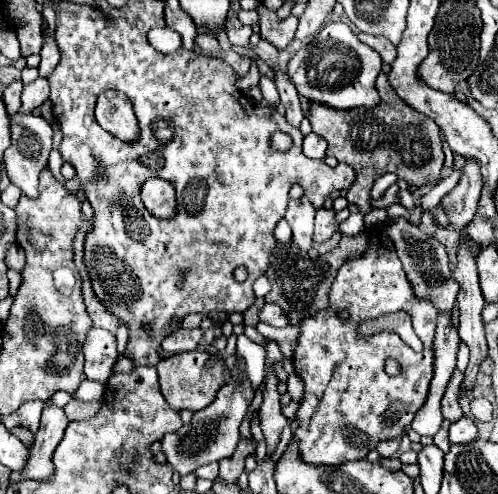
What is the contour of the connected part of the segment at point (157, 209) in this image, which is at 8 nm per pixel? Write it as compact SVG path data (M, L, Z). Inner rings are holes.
M150 178L143 184L140 196L152 216L176 216L176 192L170 182L161 178Z

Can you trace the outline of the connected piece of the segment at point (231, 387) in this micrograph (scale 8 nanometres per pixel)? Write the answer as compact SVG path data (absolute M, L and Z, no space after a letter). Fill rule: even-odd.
M230 360L226 362L226 368L228 368L228 380L216 392L214 402L208 404L206 408L194 412L190 426L184 424L180 430L164 436L164 440L162 440L162 452L166 454L168 462L176 468L176 472L180 476L194 472L202 464L218 462L222 458L232 456L238 442L240 442L240 430L238 428L248 414L250 402L254 398L254 388L252 388L248 374L238 370Z

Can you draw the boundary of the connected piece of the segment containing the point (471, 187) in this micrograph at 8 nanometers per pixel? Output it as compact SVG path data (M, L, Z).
M468 160L468 168L464 168L464 176L460 178L458 186L442 198L446 214L456 230L462 232L464 226L476 214L478 200L480 200L480 188L482 188L480 166L476 164L476 160Z

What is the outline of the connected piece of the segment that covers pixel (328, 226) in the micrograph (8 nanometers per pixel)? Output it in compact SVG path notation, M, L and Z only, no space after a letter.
M320 208L316 212L316 226L314 226L314 240L316 242L326 242L334 232L338 230L338 220L334 208Z

